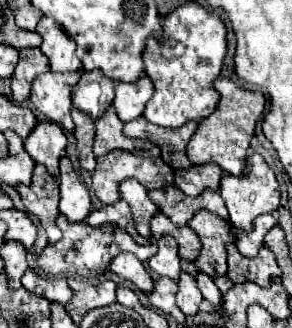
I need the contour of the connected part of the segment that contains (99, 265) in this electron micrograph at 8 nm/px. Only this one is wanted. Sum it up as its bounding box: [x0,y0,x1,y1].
[37,214,157,278]

